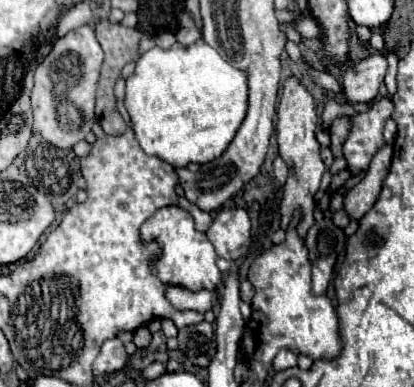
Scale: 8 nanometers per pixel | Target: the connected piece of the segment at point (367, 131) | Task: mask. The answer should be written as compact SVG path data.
M389 98L375 100L367 112L355 116L355 126L343 144L343 154L353 174L369 168L373 154L385 144L383 128L393 112L393 102Z

